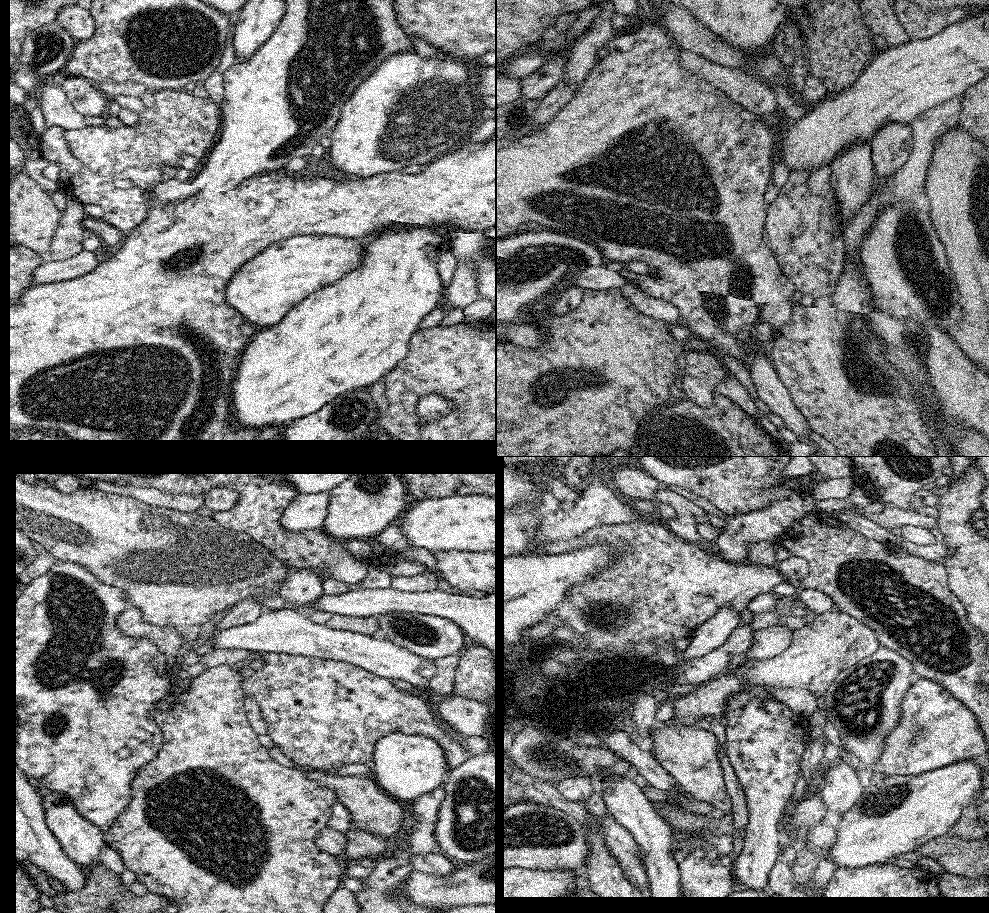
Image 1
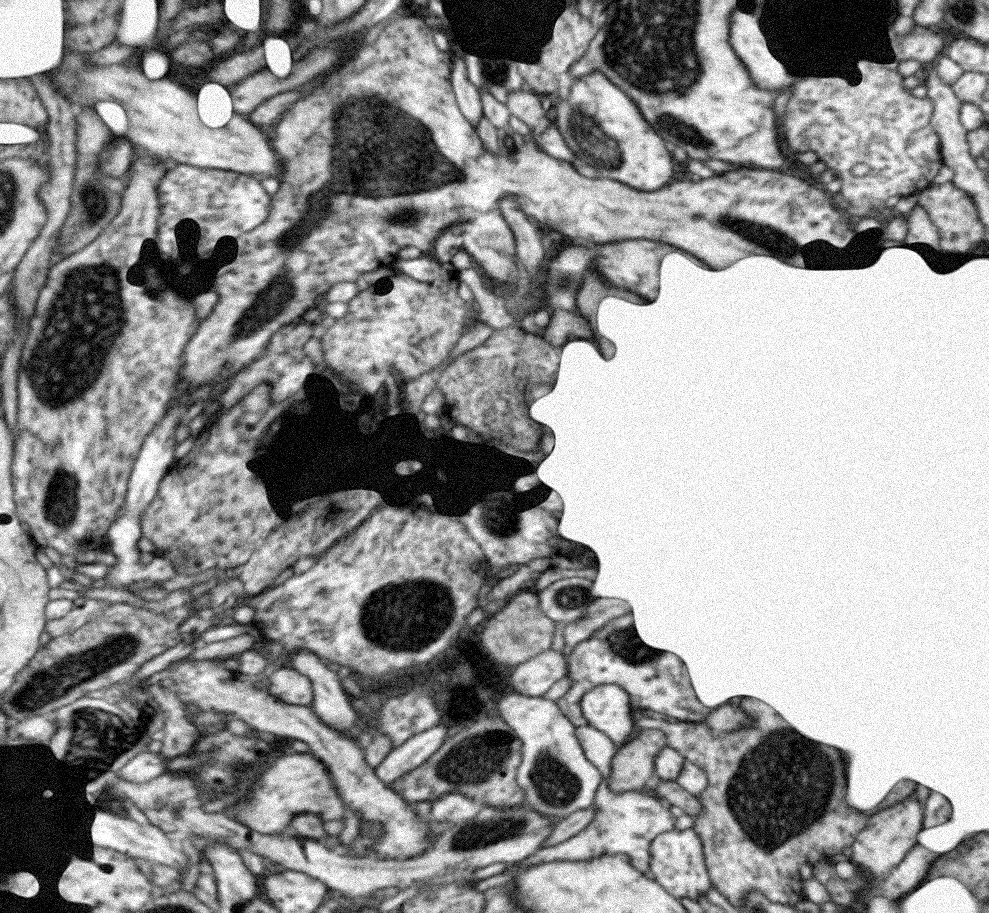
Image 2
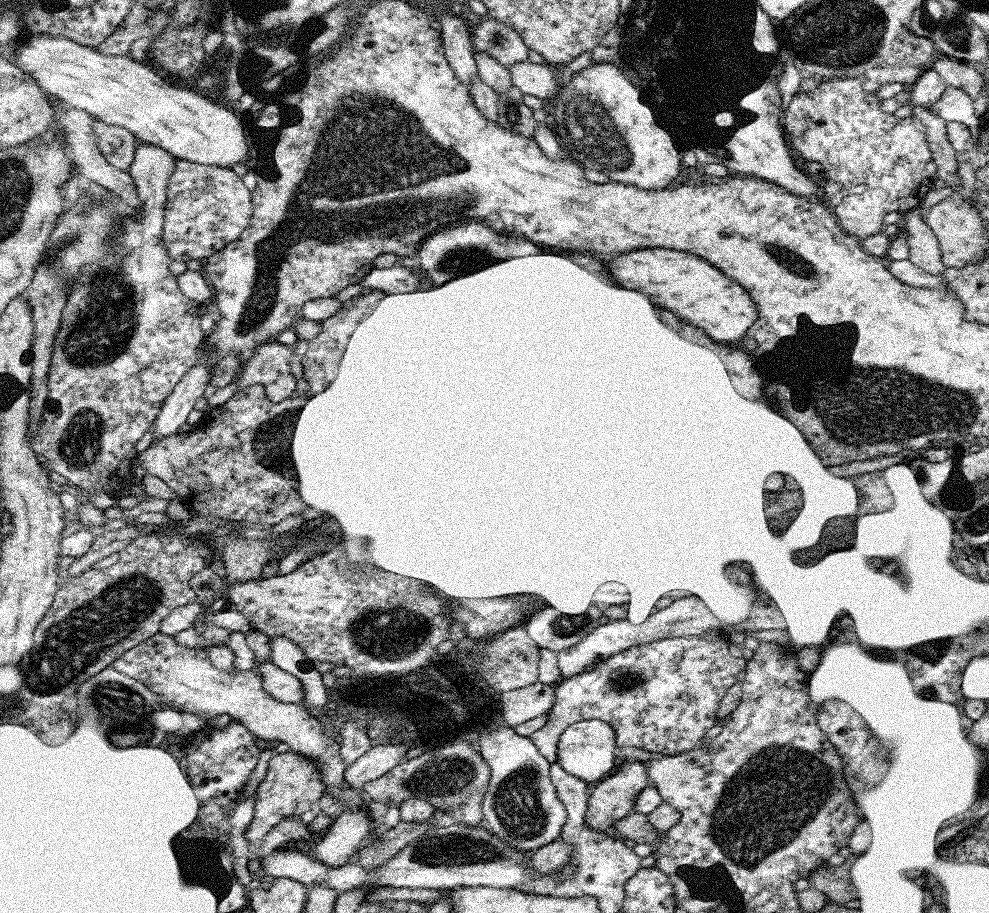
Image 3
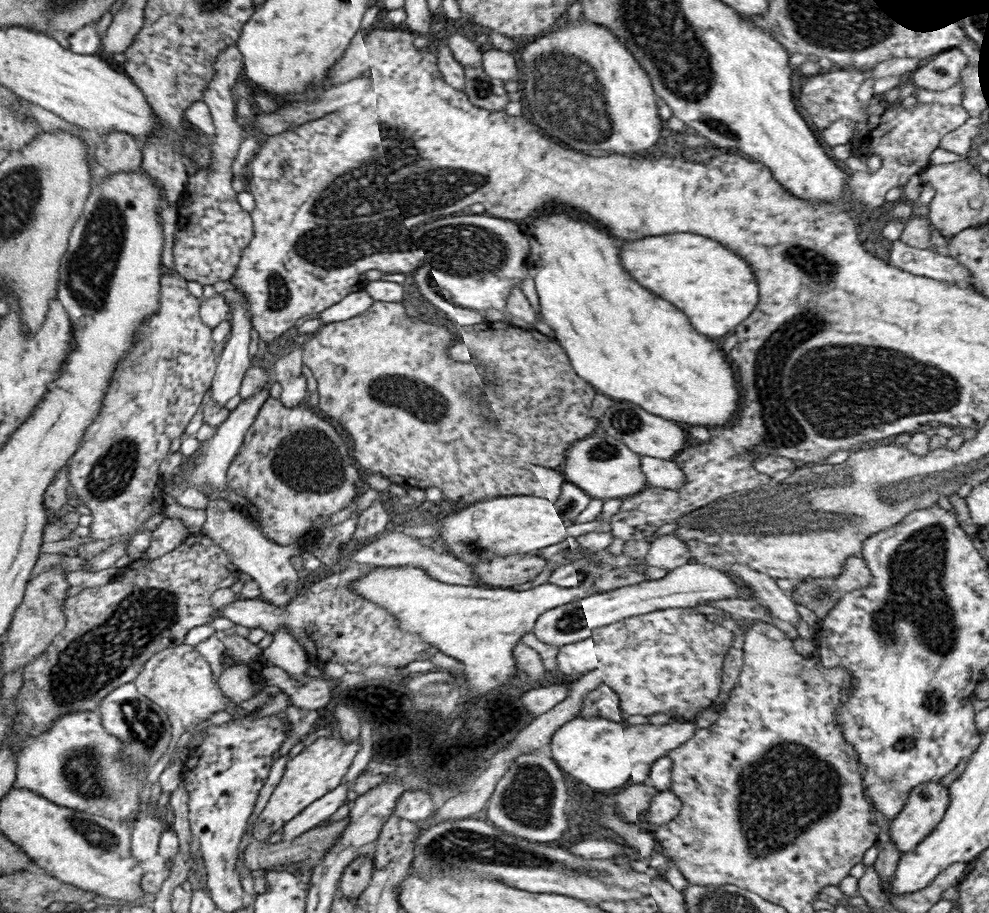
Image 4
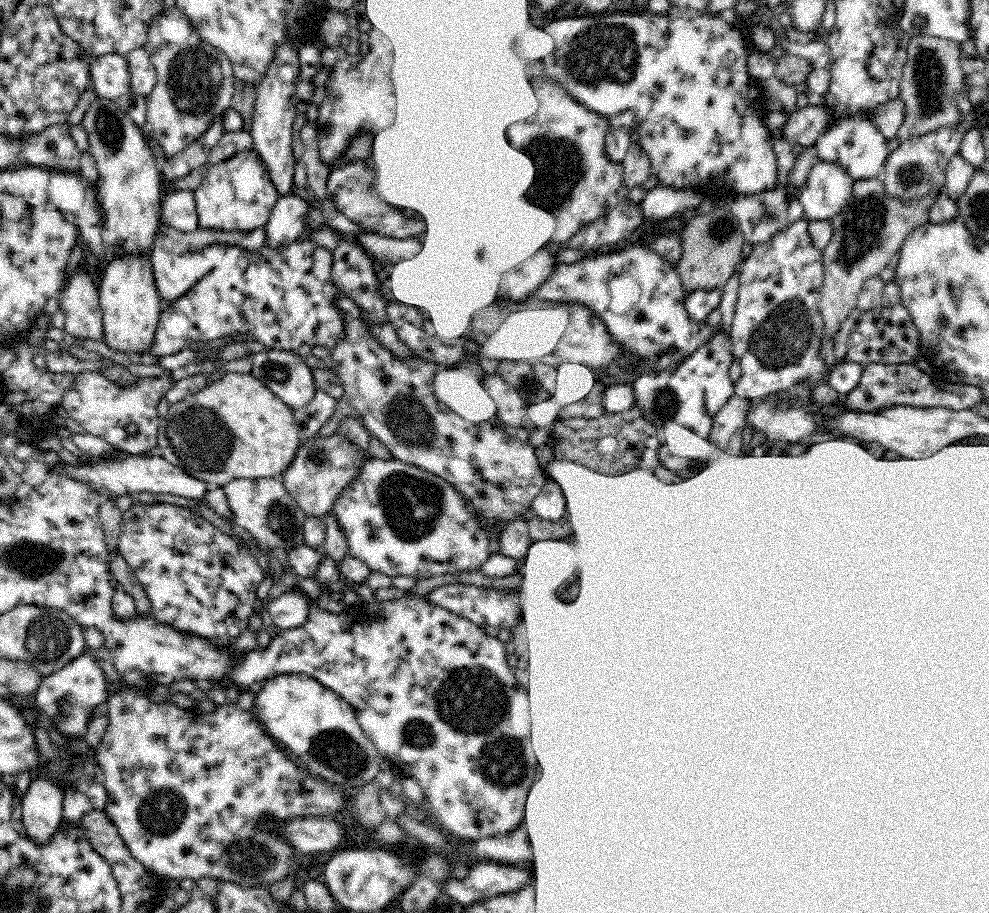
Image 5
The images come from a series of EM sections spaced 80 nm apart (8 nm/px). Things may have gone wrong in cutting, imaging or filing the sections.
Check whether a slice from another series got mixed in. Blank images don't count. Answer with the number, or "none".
5

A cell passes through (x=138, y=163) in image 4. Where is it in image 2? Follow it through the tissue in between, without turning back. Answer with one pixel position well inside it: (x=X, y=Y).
(x=117, y=157)

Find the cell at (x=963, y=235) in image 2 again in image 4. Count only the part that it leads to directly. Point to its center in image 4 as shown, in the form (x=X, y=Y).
(x=963, y=199)

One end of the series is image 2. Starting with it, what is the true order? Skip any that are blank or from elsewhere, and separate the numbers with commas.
2, 3, 1, 4

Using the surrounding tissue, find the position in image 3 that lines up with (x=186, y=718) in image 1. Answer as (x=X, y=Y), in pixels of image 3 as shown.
(x=798, y=694)

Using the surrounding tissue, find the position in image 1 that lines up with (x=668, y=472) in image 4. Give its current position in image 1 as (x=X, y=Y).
(x=306, y=505)

